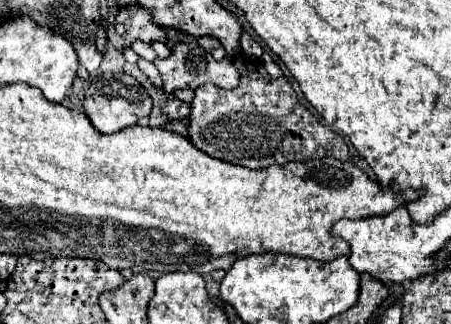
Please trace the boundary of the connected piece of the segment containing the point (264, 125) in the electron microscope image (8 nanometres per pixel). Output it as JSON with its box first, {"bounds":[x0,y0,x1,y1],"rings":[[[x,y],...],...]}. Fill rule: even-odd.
{"bounds":[190,53,348,169],"rings":[[[238,53],[232,57],[234,65],[240,71],[240,83],[238,87],[226,91],[214,85],[204,85],[196,89],[194,101],[192,101],[192,113],[190,113],[190,135],[192,143],[208,153],[210,157],[216,157],[226,163],[244,165],[248,169],[264,169],[274,163],[290,163],[290,161],[308,161],[308,159],[322,159],[324,155],[334,155],[340,161],[348,159],[348,145],[344,137],[332,133],[330,129],[324,129],[324,125],[306,109],[300,105],[296,91],[290,87],[288,79],[272,79],[264,65],[244,53]]]}

